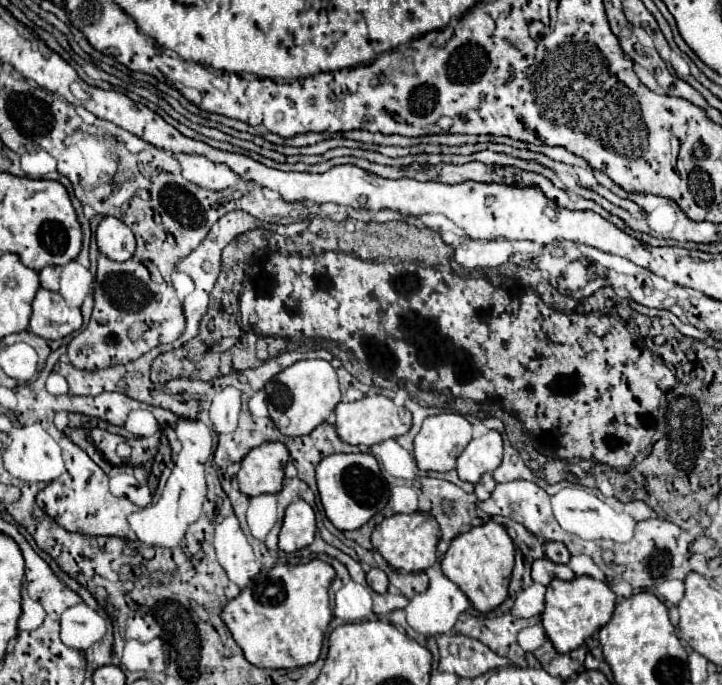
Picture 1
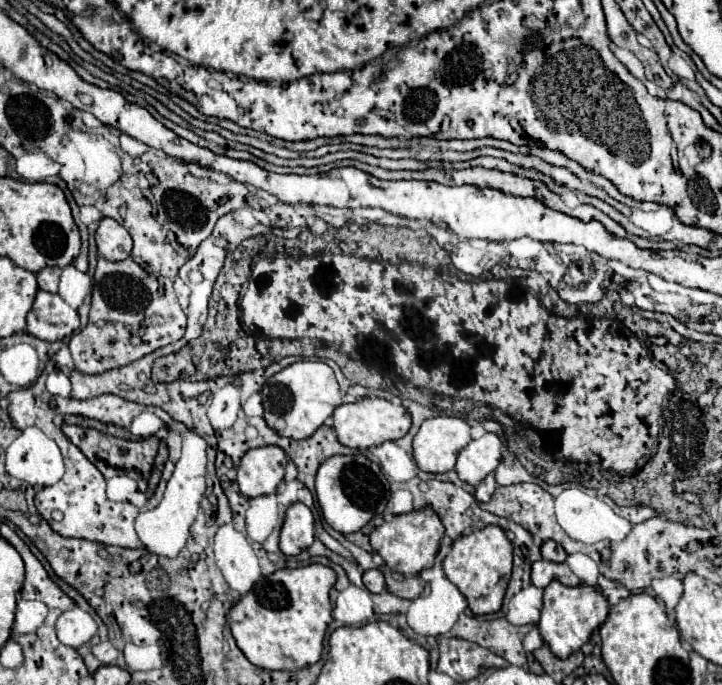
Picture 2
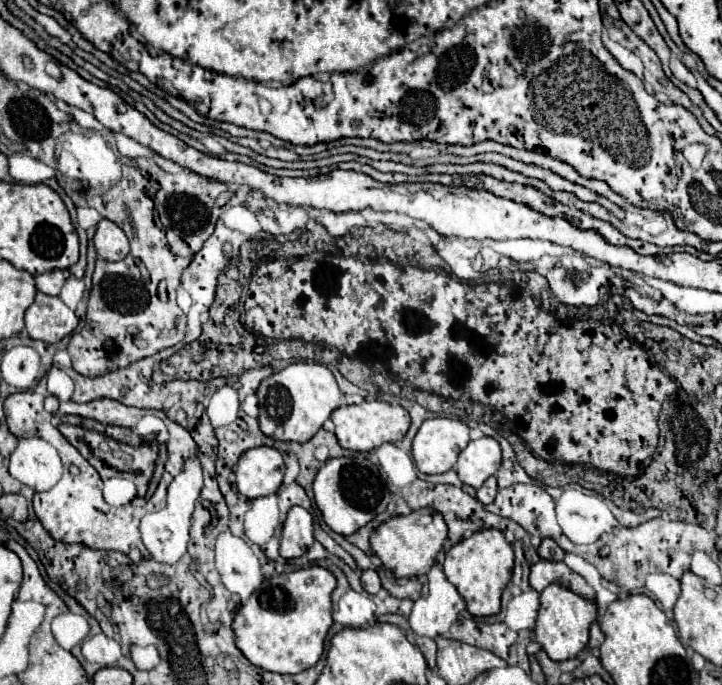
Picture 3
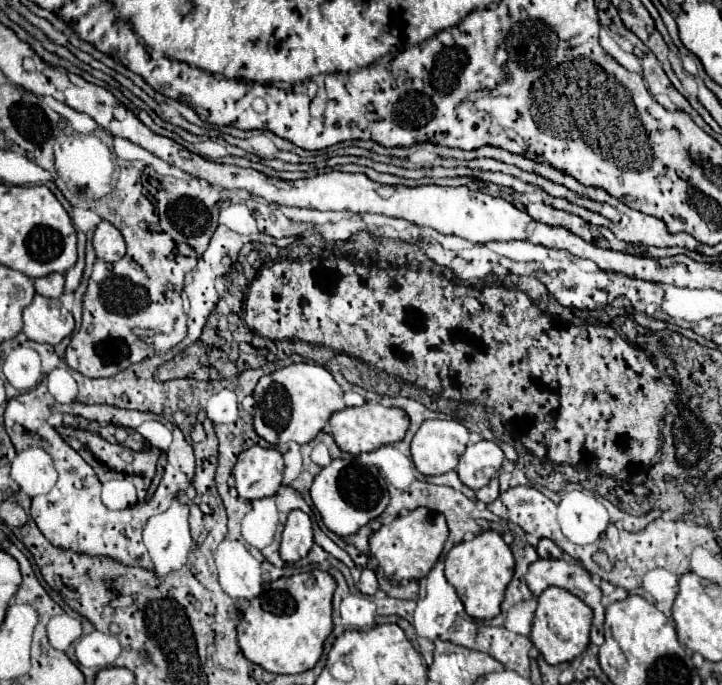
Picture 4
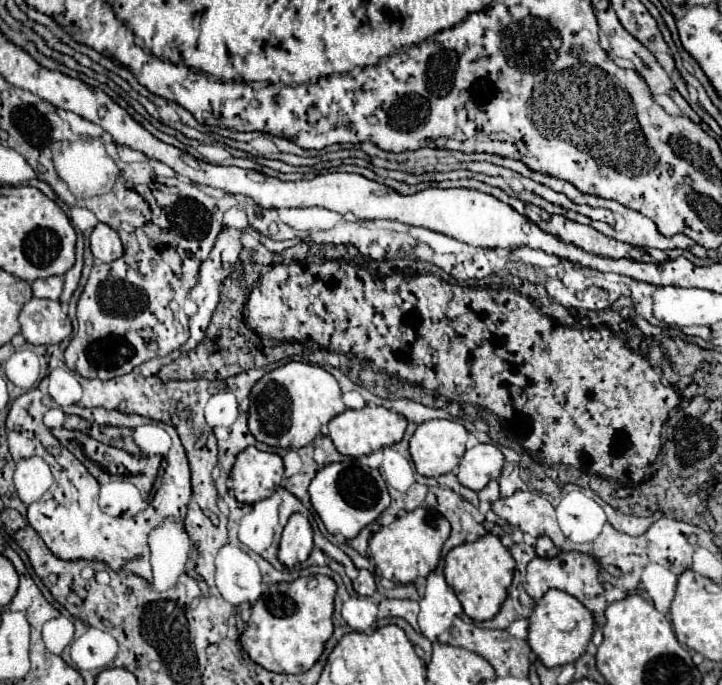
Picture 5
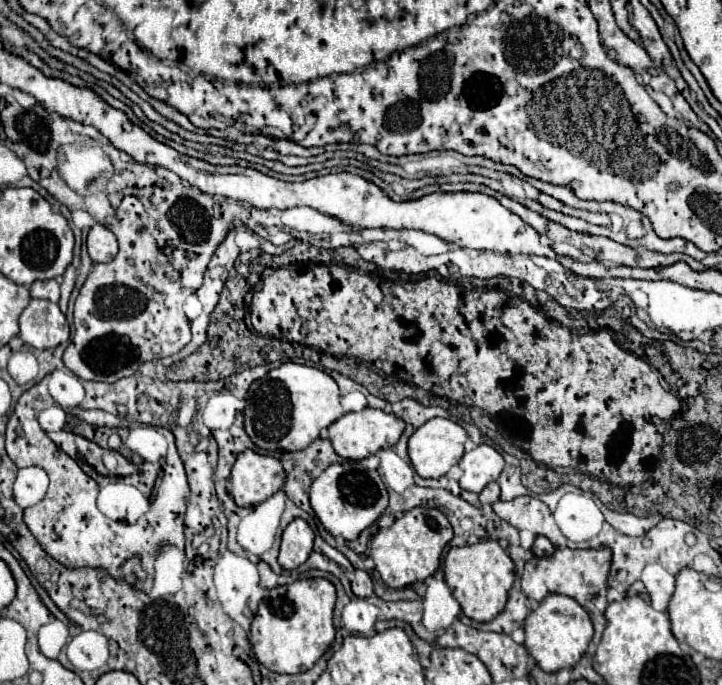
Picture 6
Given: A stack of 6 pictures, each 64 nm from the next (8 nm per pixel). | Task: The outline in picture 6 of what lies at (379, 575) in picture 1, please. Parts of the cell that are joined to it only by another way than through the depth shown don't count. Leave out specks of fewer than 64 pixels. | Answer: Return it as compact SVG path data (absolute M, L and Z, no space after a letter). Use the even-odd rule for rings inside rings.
M356 570L356 578L352 582L352 592L360 598L368 598L374 596L374 586L372 586L372 578L366 570Z

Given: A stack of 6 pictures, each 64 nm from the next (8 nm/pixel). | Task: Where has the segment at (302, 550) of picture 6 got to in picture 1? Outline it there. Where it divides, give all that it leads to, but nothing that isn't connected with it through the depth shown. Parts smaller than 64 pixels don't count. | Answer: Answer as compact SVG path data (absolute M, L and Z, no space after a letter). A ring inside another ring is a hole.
M296 500L286 508L284 524L280 528L278 546L284 552L294 552L312 544L316 532L316 516L308 502Z

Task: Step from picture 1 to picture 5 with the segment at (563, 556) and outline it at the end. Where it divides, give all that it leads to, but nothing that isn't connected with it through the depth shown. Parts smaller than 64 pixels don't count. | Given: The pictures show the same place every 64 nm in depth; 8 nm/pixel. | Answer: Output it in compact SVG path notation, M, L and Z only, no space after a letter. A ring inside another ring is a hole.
M540 536L534 548L536 548L536 554L538 554L540 558L554 558L554 556L560 554L560 548L556 548L556 546L552 544L552 540L546 538L546 536Z

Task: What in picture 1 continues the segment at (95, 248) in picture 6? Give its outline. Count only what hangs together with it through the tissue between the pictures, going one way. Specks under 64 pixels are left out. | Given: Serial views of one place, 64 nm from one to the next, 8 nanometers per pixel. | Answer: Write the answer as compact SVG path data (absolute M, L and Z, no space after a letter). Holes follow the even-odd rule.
M106 216L98 228L96 228L96 242L104 256L110 260L130 260L136 250L136 238L134 232L118 218Z

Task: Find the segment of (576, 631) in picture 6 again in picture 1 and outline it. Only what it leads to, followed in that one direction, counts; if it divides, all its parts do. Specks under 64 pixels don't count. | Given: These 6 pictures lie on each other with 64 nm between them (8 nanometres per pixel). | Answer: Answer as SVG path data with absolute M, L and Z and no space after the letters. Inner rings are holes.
M576 576L574 580L552 580L546 592L546 608L542 618L542 626L546 636L552 640L554 648L560 654L566 654L586 642L596 630L600 630L612 616L616 606L616 594L604 580L596 580L592 576Z

